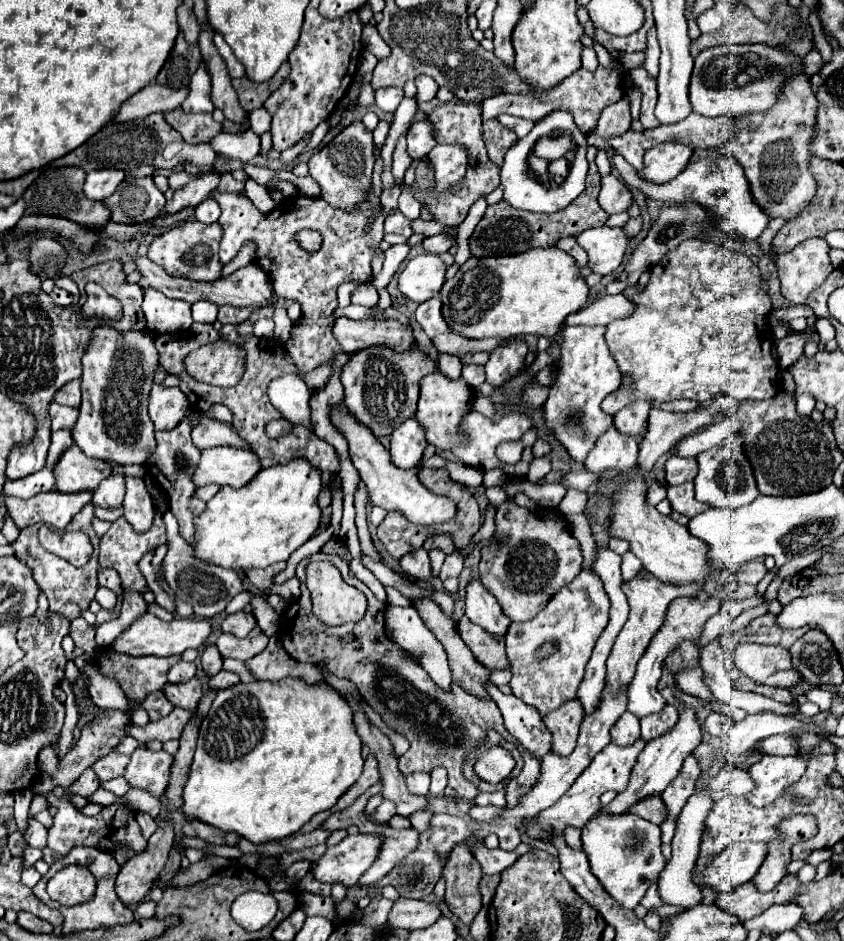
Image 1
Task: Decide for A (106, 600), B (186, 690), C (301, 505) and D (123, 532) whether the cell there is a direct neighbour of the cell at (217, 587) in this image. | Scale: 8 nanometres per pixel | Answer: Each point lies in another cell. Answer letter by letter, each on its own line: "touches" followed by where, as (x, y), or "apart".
A: apart
B: apart
C: touches (208, 561)
D: touches (165, 527)

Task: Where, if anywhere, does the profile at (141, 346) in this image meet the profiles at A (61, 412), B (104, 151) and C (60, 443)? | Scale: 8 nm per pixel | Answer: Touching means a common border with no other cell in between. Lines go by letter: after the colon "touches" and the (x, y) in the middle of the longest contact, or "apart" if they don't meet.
A: touches (77, 418)
B: apart
C: touches (71, 436)

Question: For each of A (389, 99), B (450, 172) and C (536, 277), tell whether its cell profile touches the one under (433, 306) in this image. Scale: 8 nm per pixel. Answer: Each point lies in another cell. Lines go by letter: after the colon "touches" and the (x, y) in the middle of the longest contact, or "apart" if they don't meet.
A: apart
B: apart
C: touches (442, 315)

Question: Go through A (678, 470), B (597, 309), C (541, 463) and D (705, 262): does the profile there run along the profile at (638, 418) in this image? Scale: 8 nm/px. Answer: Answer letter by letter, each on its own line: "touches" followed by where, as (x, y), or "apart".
A: apart
B: apart
C: apart
D: touches (632, 402)

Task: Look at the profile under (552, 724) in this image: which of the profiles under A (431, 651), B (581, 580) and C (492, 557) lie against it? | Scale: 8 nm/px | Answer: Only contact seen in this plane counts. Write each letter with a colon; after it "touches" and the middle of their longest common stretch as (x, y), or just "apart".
A: apart
B: touches (559, 706)
C: apart

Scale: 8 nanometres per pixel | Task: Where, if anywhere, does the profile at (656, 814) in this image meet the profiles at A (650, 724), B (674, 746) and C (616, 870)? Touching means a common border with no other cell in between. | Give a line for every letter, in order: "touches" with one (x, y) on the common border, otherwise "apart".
A: apart
B: touches (642, 799)
C: touches (643, 818)

